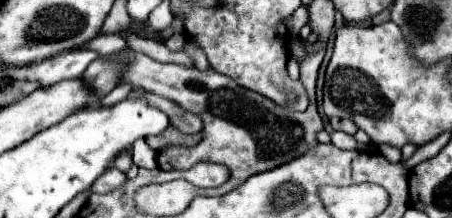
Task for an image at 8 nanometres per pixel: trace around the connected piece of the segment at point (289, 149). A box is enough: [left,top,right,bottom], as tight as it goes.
[120,39,324,197]

